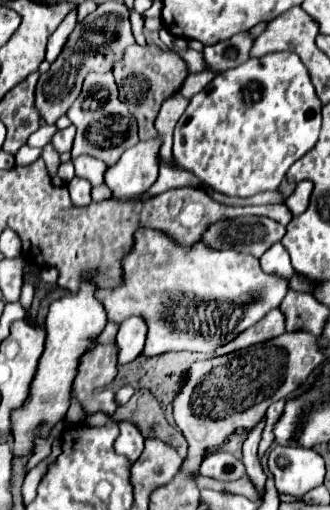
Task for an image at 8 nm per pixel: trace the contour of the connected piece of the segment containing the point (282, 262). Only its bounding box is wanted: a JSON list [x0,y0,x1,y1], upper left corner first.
[260,243,294,281]

